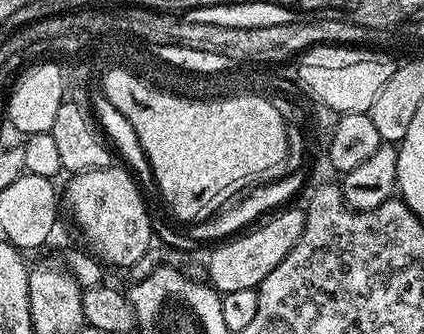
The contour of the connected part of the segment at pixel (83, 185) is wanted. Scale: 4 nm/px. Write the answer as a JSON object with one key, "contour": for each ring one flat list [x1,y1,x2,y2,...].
{"contour":[[117,166,76,172,69,179,66,192,64,188,64,204,70,207,83,238,91,244,93,255,107,265,115,264,120,270,139,261,152,246,152,240,150,212,142,201,137,182]]}

